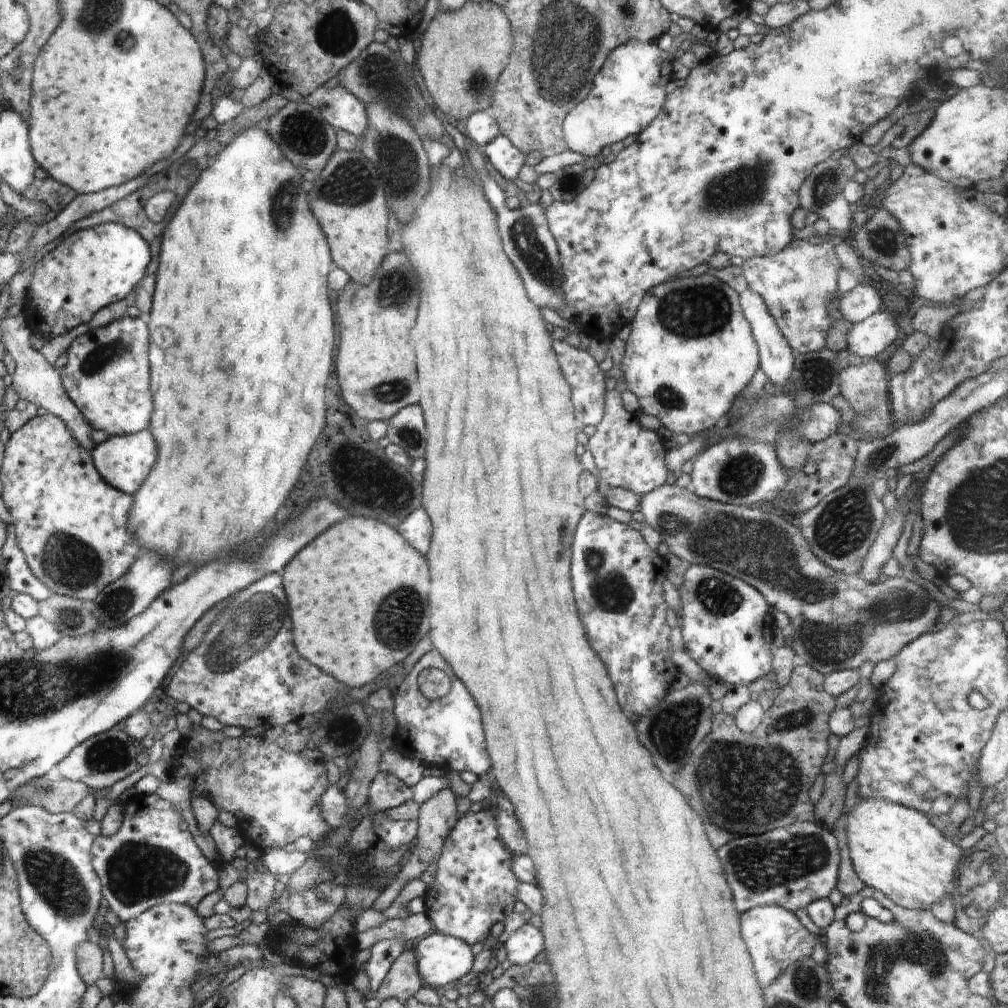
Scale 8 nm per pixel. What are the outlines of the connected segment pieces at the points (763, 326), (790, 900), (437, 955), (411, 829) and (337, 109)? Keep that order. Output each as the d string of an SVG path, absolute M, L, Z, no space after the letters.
M749 288L744 292L739 293L739 301L744 313L744 318L750 325L752 336L754 337L755 343L758 347L759 354L759 368L766 374L769 380L769 389L782 391L786 389L786 382L790 380L794 368L793 350L790 348L786 338L783 334L780 334L772 314L768 310L764 299L757 292L750 290Z
M794 822L788 828L776 828L764 832L760 836L740 836L718 850L720 862L724 866L728 886L732 890L732 898L736 903L736 910L741 914L751 908L764 905L784 907L793 913L805 909L811 902L828 898L830 892L838 884L840 868L840 848L836 837L816 822Z
M436 931L413 945L424 986L440 988L470 975L474 957L464 940Z
M384 818L380 822L372 823L372 830L378 836L378 840L382 840L386 846L390 846L392 849L408 846L417 837L418 827L417 820L395 821Z
M322 85L312 94L307 94L303 101L320 110L324 120L334 129L342 129L359 137L368 128L365 106L352 92L340 85L336 88Z

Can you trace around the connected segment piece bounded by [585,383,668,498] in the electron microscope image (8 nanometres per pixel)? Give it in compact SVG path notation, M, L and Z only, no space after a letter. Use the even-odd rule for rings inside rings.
M611 383L605 398L605 410L602 420L597 424L597 432L585 444L598 469L598 494L606 498L610 488L623 488L643 495L660 488L668 478L665 463L667 449L663 445L663 439L657 431L650 431L640 425L638 412L631 413L624 409L621 394Z

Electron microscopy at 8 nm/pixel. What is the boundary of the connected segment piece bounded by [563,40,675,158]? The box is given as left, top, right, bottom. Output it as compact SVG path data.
M630 40L617 46L605 57L602 68L593 78L589 96L579 102L563 122L563 134L568 151L579 152L586 158L600 156L604 146L611 146L628 136L639 135L658 116L666 98L666 85L672 81L672 65L667 51L663 51L655 42L638 42Z

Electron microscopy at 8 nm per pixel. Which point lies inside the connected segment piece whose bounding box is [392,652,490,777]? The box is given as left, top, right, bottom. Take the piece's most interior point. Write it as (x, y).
(447, 733)

